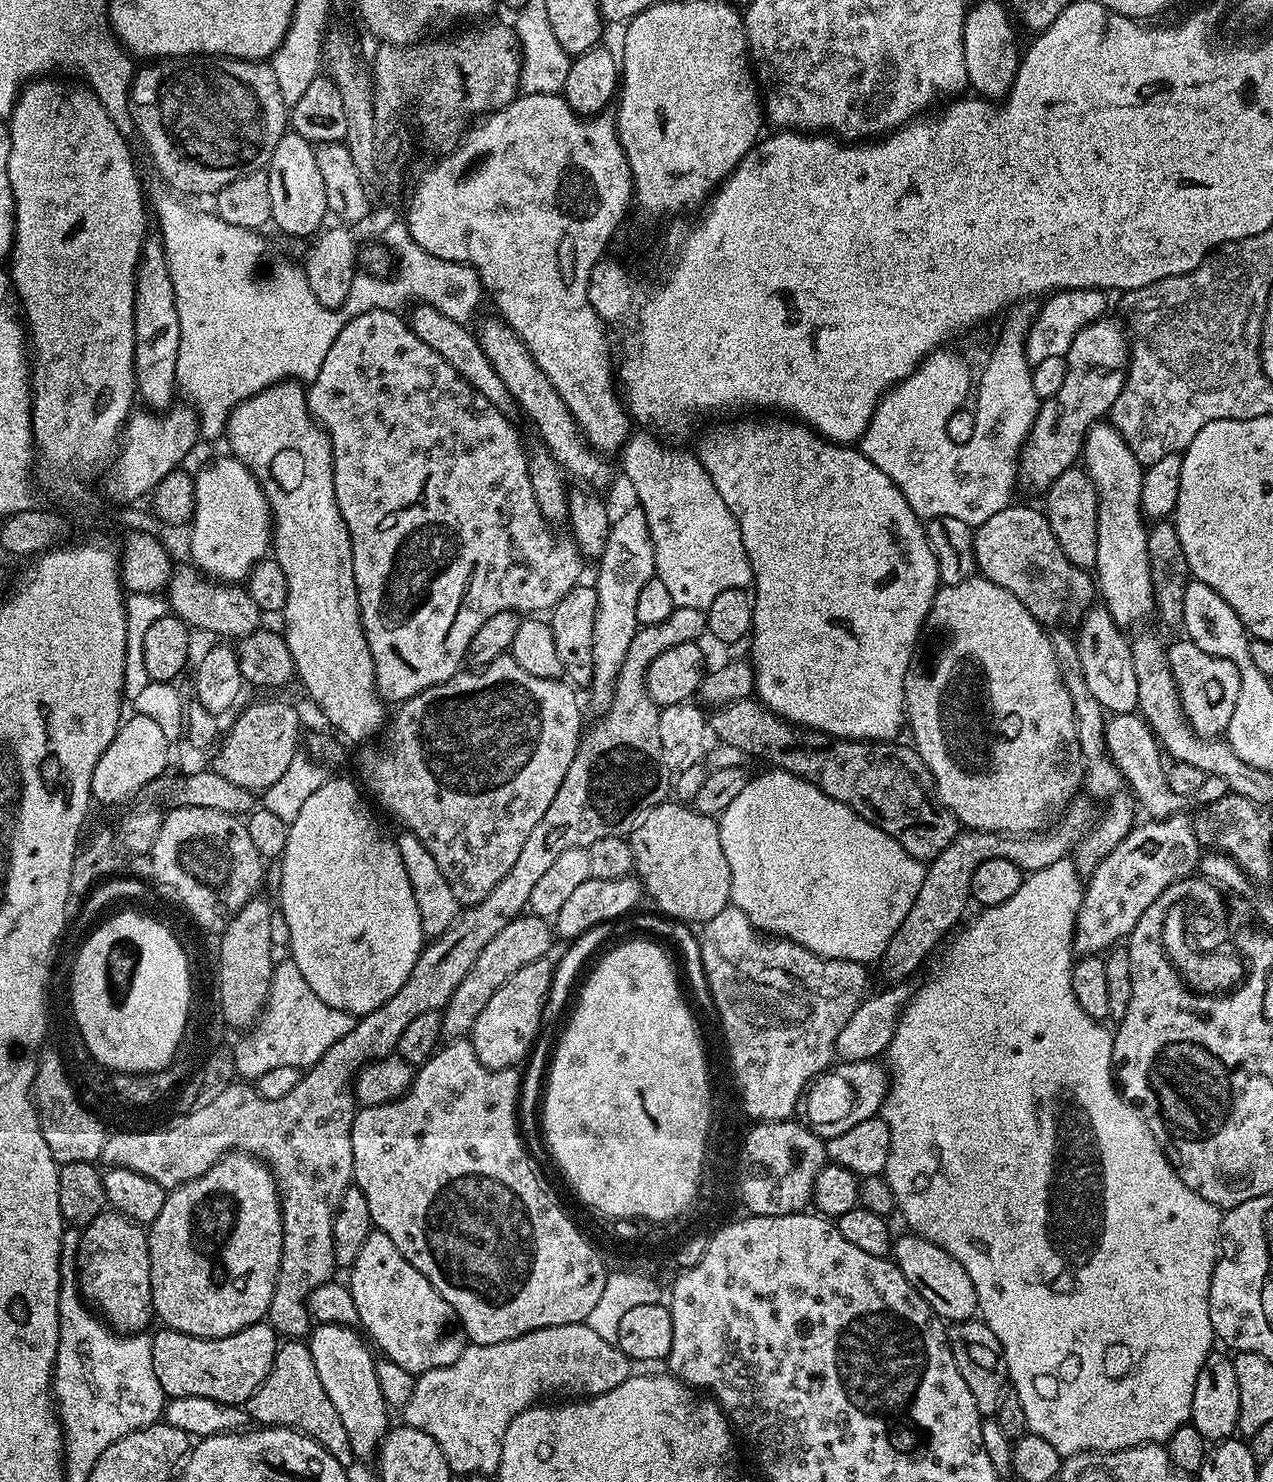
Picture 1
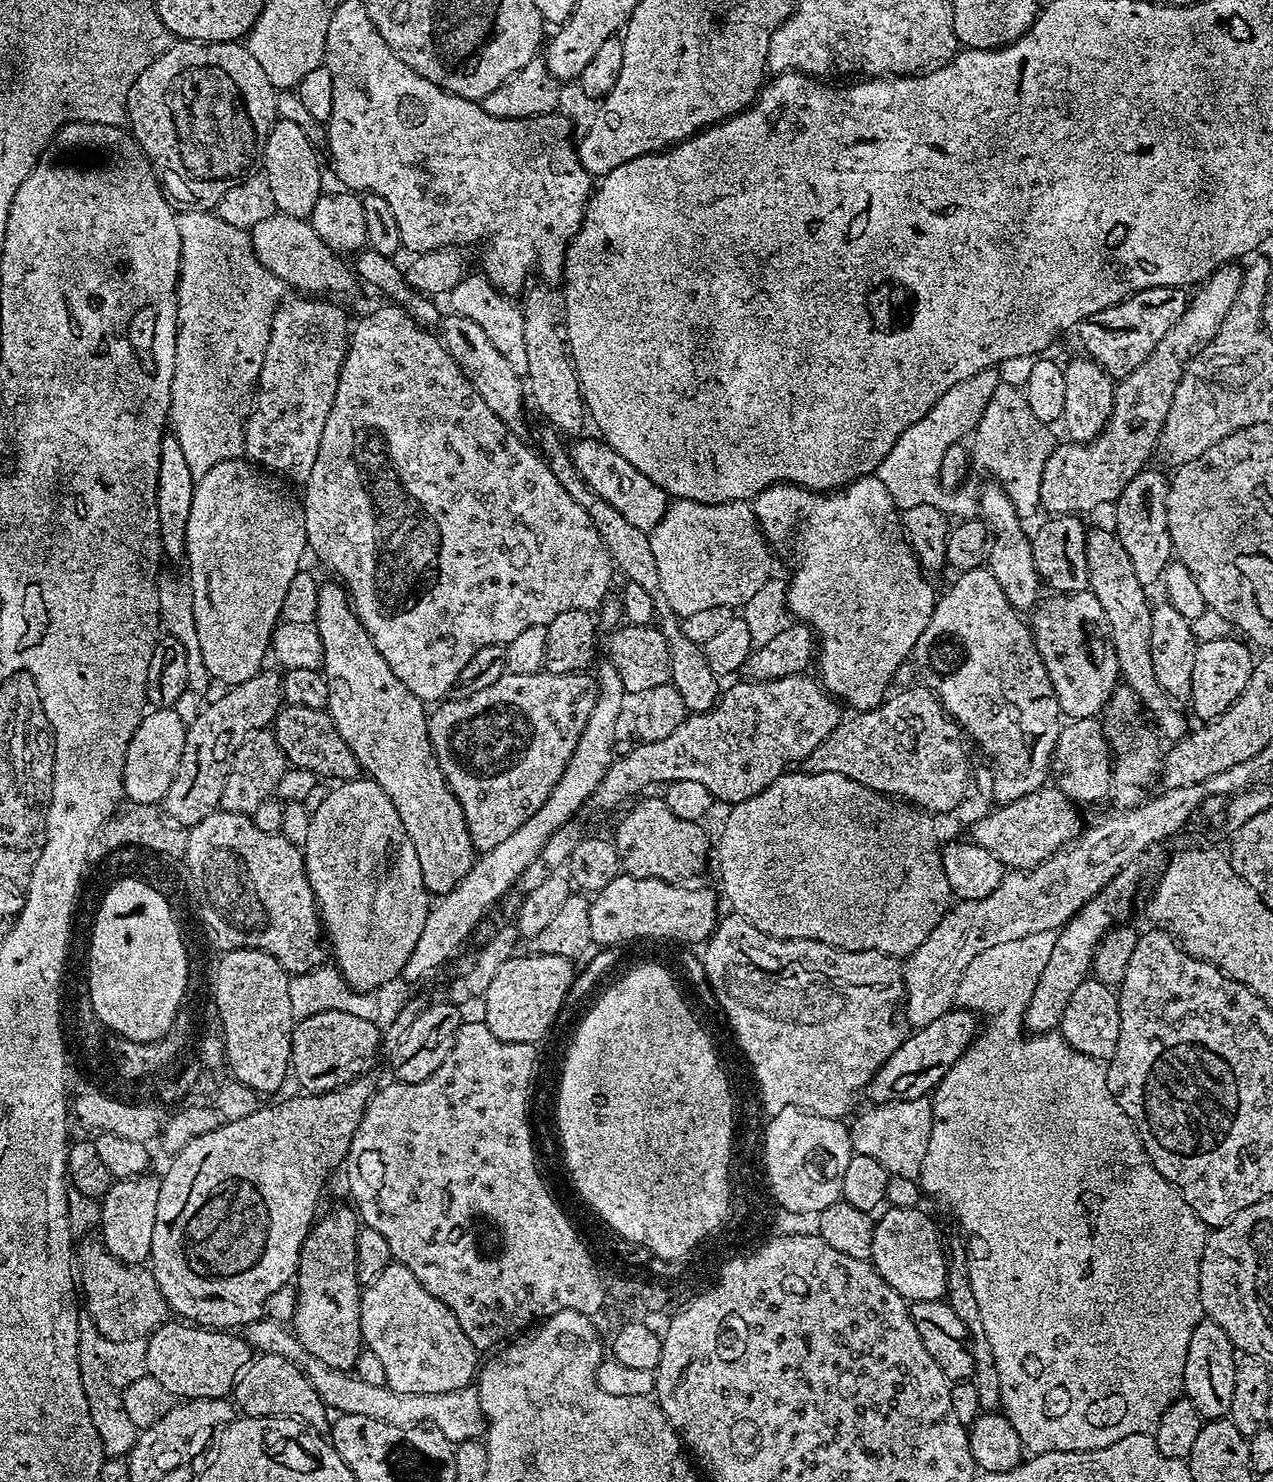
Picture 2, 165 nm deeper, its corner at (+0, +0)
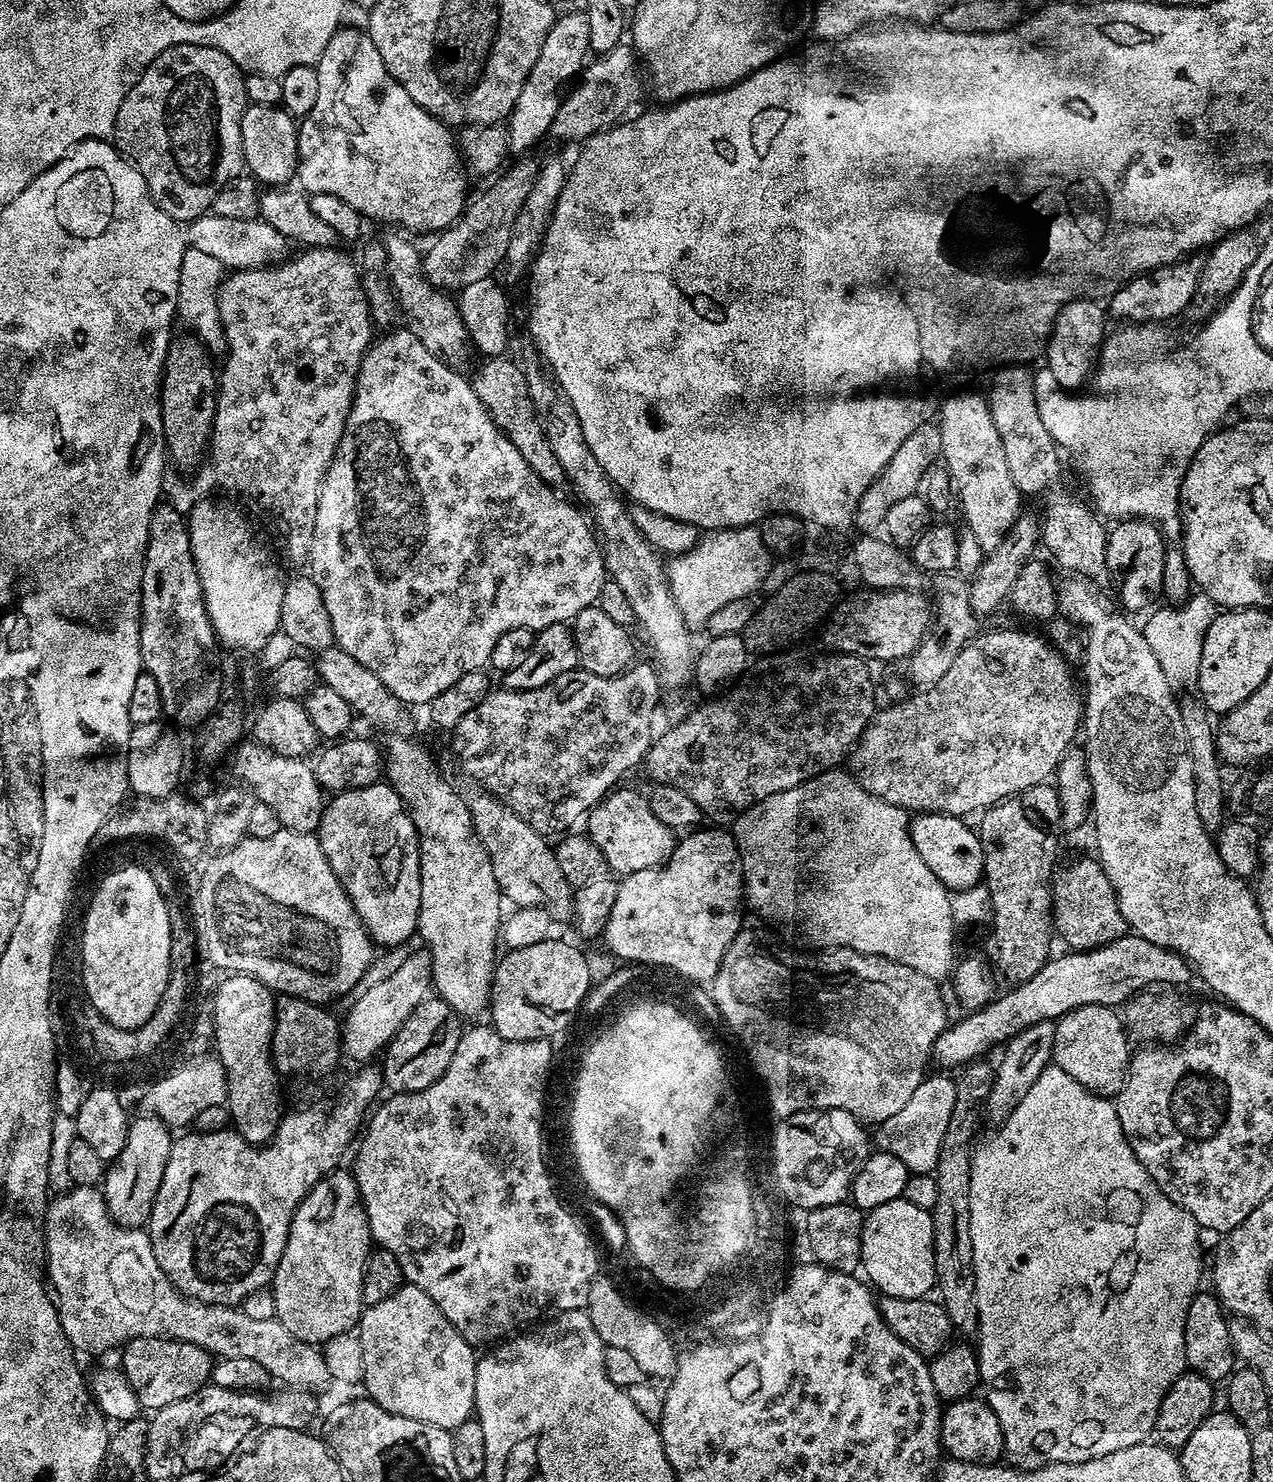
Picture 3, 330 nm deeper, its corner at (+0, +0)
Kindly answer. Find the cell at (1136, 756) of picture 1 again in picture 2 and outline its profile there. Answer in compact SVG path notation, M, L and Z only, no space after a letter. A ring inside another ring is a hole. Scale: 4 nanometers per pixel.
M1097 717L1071 719L1059 732L1052 776L1057 788L1073 803L1096 802L1112 790L1112 761L1111 748L1108 747L1101 721Z

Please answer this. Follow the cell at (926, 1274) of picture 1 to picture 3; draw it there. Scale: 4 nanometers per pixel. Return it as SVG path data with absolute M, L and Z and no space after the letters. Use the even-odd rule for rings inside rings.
M903 1198L871 1209L864 1218L860 1259L863 1275L877 1289L880 1287L884 1296L927 1297L936 1287L932 1213Z

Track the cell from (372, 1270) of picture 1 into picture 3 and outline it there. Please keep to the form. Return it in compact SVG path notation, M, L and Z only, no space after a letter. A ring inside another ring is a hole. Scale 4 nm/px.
M404 1282L401 1283L400 1289L394 1294L390 1294L390 1298L382 1298L382 1302L367 1305L360 1313L358 1321L358 1337L362 1348L362 1362L364 1363L364 1377L362 1388L368 1392L367 1395L376 1404L382 1406L382 1410L386 1410L390 1414L398 1414L406 1418L414 1418L423 1424L430 1424L434 1428L441 1430L451 1430L457 1428L459 1424L464 1424L473 1415L476 1407L476 1362L478 1359L473 1345L467 1344L462 1338L462 1334L458 1334L458 1330L454 1330L454 1326L450 1326L450 1322L442 1314L442 1310L438 1310L438 1306L434 1306L431 1298L422 1290L418 1290L418 1286Z

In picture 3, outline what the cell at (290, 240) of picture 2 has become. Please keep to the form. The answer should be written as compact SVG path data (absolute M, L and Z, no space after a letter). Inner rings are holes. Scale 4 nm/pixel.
M213 212L191 221L186 230L186 238L191 247L201 250L202 254L217 258L220 264L231 271L271 267L281 263L287 257L286 252L290 247L283 234L261 218L225 218Z

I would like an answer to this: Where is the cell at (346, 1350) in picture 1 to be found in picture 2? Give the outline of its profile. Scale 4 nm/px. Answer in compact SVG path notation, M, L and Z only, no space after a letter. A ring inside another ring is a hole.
M351 1207L340 1208L328 1217L317 1219L308 1231L306 1242L300 1251L300 1271L294 1277L296 1285L296 1313L291 1327L294 1335L307 1352L318 1362L339 1372L351 1373L362 1350L360 1334L360 1293L361 1284L356 1281L356 1233L358 1216Z

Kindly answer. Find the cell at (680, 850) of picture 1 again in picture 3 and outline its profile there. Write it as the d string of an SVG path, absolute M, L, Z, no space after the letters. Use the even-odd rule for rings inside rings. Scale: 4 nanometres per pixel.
M623 788L608 792L605 798L591 807L586 816L586 835L594 842L594 846L598 846L598 850L602 850L602 858L606 858L609 869L626 877L638 870L650 870L665 864L672 857L678 836L673 829L662 826L662 822L654 818L643 795Z

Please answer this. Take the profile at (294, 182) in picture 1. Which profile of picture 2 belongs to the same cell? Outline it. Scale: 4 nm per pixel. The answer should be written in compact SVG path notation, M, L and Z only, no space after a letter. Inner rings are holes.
M277 119L268 130L268 137L265 140L263 137L262 140L265 180L263 183L266 185L266 195L271 207L281 216L309 217L314 202L322 194L320 168L316 165L313 141L300 126L284 119Z

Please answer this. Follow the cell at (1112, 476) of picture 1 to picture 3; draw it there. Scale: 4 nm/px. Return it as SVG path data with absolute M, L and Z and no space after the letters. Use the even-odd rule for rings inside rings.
M1076 300L1060 309L1052 333L1048 336L1046 357L1048 356L1048 368L1052 371L1053 378L1060 383L1061 389L1080 390L1087 380L1089 383L1106 339L1104 312L1106 316L1105 305L1099 300Z

